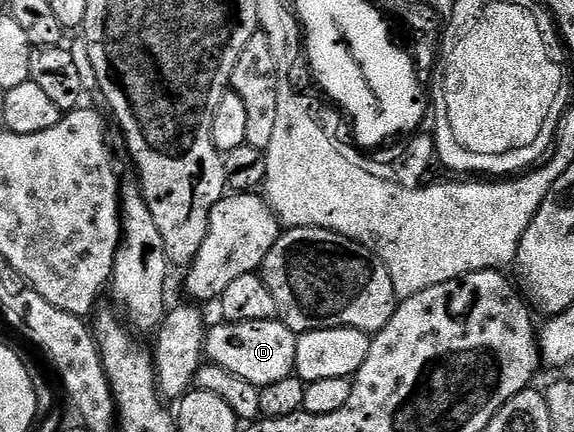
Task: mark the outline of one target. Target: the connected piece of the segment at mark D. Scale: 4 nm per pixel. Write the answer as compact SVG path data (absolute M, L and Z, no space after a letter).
M278 319L243 323L218 321L214 328L207 330L204 355L209 362L228 369L228 373L236 373L236 377L244 377L244 381L261 389L295 374L297 344L298 336Z

